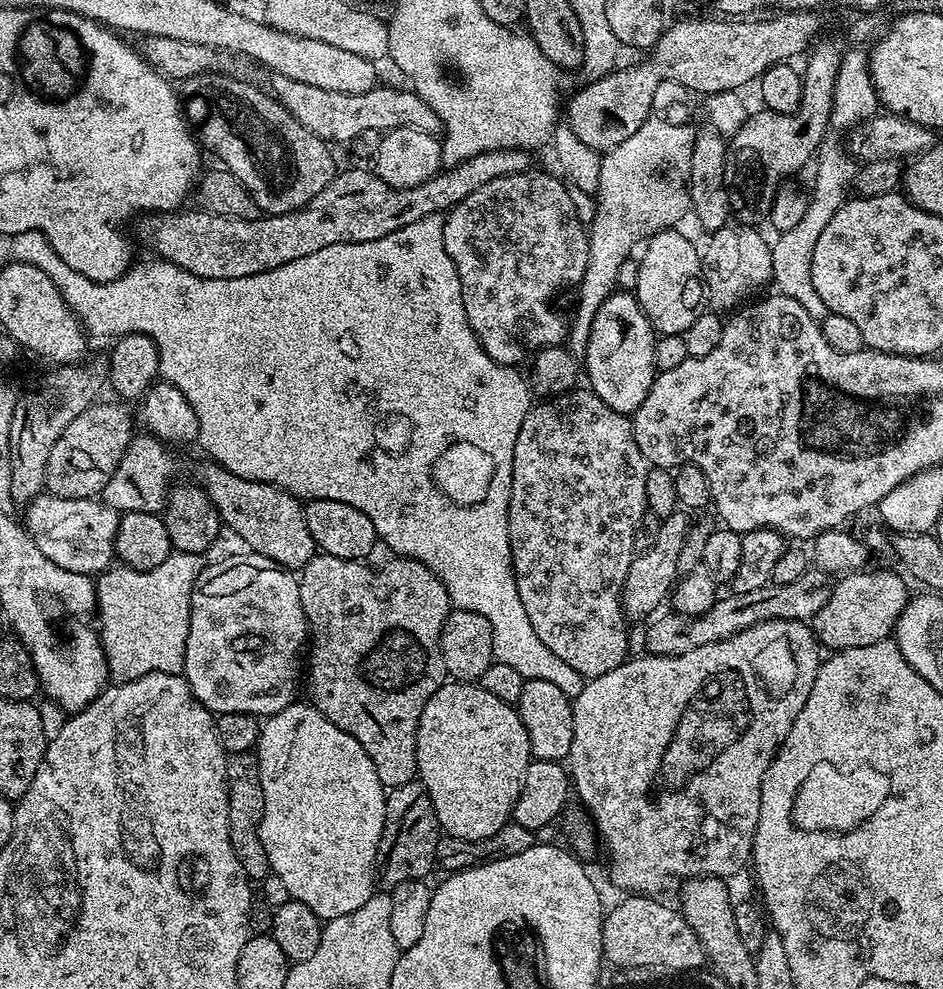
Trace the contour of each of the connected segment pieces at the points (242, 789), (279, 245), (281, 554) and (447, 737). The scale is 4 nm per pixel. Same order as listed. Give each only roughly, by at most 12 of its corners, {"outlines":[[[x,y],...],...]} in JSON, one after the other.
{"outlines":[[[255,751],[228,756],[230,846],[249,881],[270,875]],[[503,148],[395,189],[337,171],[258,220],[152,214],[144,240],[202,278],[246,278],[374,242],[533,167]],[[215,462],[198,480],[223,527],[281,568],[318,549],[304,504]],[[445,682],[416,771],[443,835],[511,821],[533,759],[519,711]]]}

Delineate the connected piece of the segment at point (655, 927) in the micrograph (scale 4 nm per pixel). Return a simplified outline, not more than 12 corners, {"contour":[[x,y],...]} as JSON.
{"contour":[[628,894],[607,909],[604,960],[620,968],[705,967],[679,907]]}

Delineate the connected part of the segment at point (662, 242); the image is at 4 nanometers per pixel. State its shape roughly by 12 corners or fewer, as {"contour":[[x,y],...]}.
{"contour":[[673,230],[638,256],[636,301],[660,336],[706,308],[699,255]]}

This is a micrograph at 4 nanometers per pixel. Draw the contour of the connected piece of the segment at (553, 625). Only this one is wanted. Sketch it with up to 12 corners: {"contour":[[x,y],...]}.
{"contour":[[596,392],[533,403],[508,537],[538,638],[624,663],[650,465]]}

